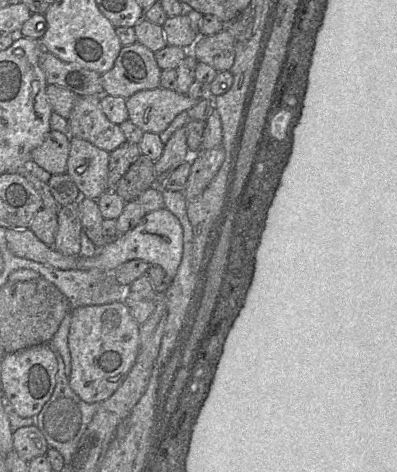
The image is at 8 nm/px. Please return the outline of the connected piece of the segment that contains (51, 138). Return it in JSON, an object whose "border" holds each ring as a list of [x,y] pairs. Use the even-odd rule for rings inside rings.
{"border":[[[50,130],[43,142],[30,153],[30,160],[51,175],[65,174],[69,156],[70,136]]]}

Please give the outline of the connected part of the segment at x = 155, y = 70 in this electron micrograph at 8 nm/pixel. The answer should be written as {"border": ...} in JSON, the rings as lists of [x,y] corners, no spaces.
{"border":[[[137,41],[123,46],[113,67],[102,74],[104,94],[127,99],[139,91],[160,87],[161,72],[155,52]]]}

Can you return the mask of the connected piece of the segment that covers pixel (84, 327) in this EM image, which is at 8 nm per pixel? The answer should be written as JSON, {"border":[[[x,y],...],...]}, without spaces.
{"border":[[[124,301],[70,310],[68,347],[71,357],[69,385],[87,403],[101,403],[120,386],[133,366],[139,347],[140,325]]]}

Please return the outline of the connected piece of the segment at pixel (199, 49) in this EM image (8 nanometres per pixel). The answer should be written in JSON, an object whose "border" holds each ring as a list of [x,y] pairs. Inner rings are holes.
{"border":[[[226,28],[213,35],[200,36],[190,53],[198,62],[213,67],[217,72],[228,71],[235,57],[234,38]]]}

